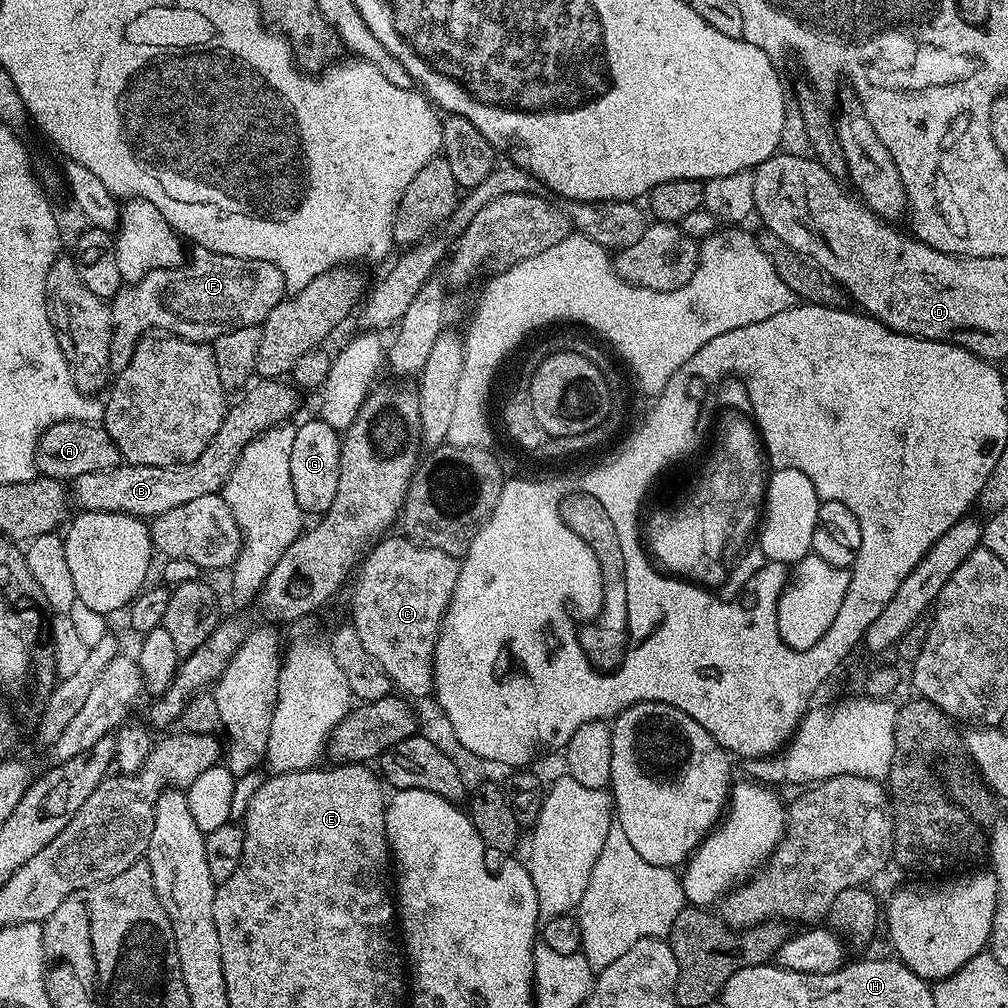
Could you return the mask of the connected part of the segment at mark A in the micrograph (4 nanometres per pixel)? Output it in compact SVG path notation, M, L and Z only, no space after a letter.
M91 419L63 420L45 428L36 447L36 470L49 480L71 482L82 474L94 474L98 470L110 470L121 463L122 457L114 438L104 429L103 423L91 424Z

